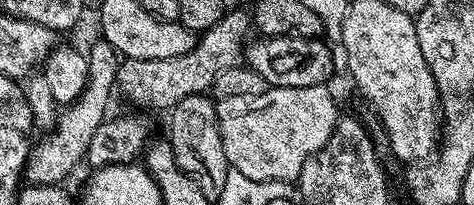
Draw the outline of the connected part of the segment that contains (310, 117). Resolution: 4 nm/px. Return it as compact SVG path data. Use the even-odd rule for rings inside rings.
M325 84L303 86L302 88L275 88L270 86L266 92L259 94L255 98L223 98L222 100L217 100L217 125L219 126L219 134L223 138L223 150L227 154L227 162L229 163L230 169L239 174L244 174L245 177L257 182L267 182L268 180L296 181L303 170L303 166L328 142L337 125L339 111L337 112L337 104L333 101L333 96L327 89L328 87Z

